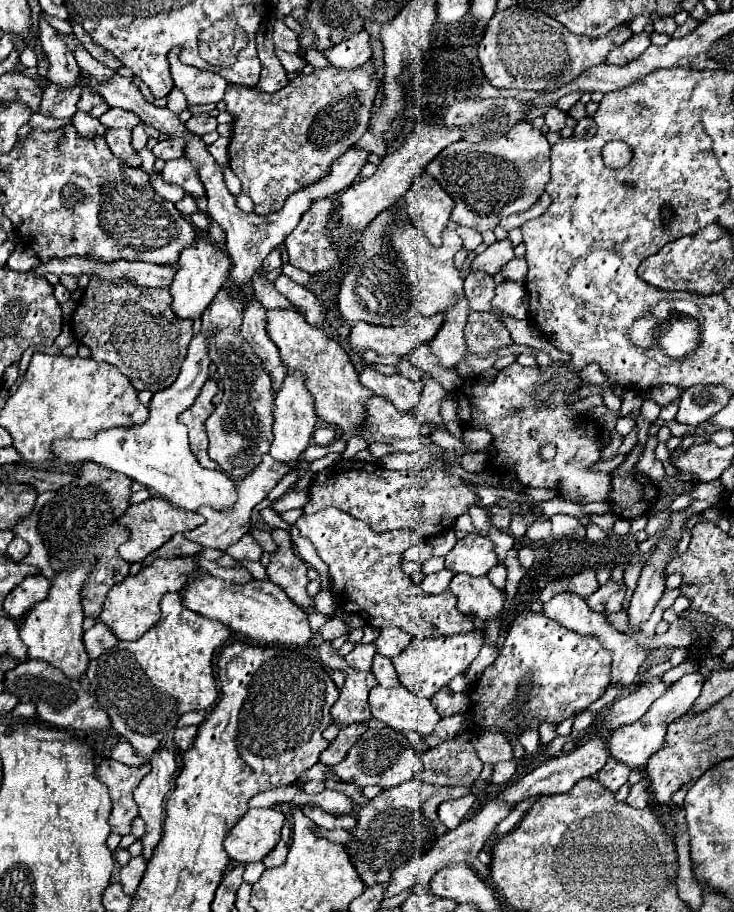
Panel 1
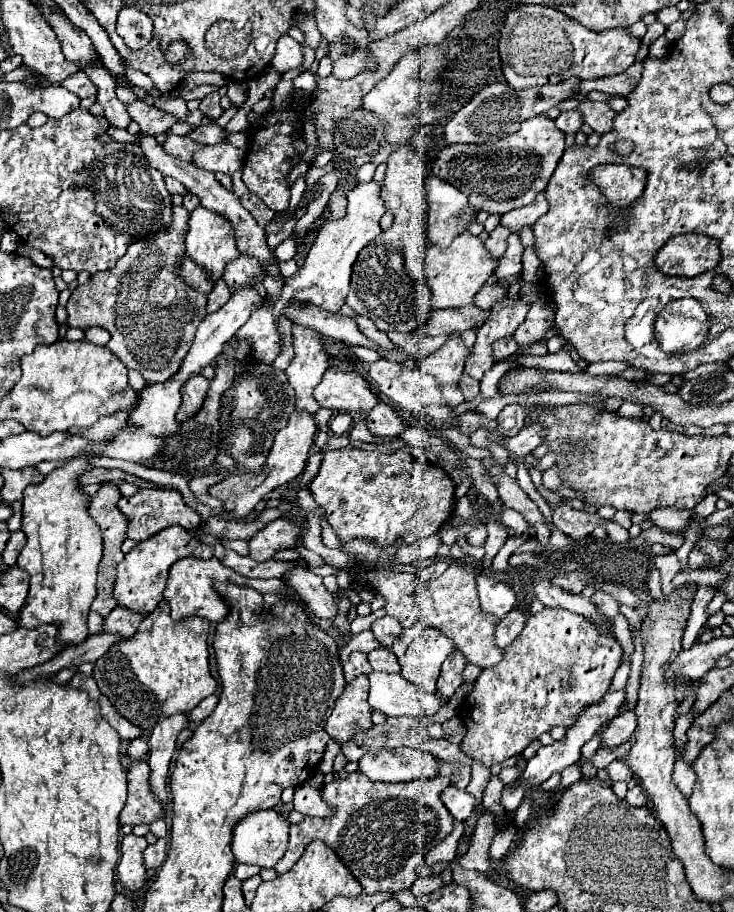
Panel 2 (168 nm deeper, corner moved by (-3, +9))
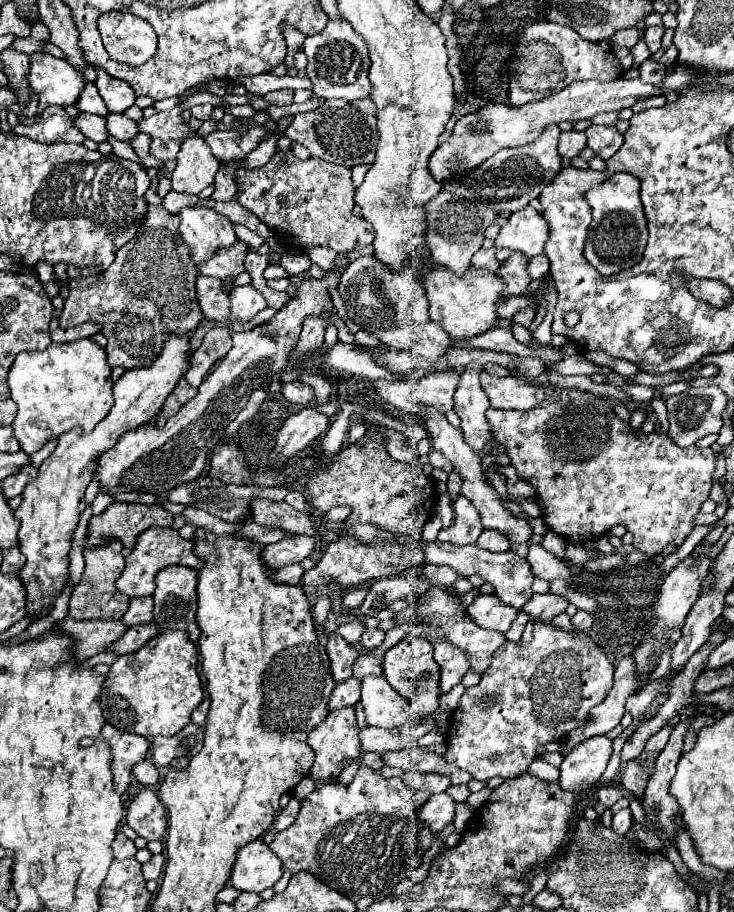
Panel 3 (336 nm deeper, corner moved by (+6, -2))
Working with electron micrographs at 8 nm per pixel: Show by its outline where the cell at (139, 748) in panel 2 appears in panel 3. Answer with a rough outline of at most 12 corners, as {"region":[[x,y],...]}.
{"region":[[150,759],[138,761],[132,767],[140,783],[148,787],[160,779],[158,769]]}

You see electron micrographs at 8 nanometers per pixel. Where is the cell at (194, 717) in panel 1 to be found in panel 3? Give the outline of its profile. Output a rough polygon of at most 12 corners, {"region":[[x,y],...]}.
{"region":[[210,697],[192,713],[192,723],[204,727],[206,713],[210,707]]}

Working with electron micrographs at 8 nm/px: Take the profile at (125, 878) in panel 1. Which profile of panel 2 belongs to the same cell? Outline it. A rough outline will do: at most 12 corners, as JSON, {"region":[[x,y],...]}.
{"region":[[167,840],[145,850],[145,866],[159,868],[167,858]]}

